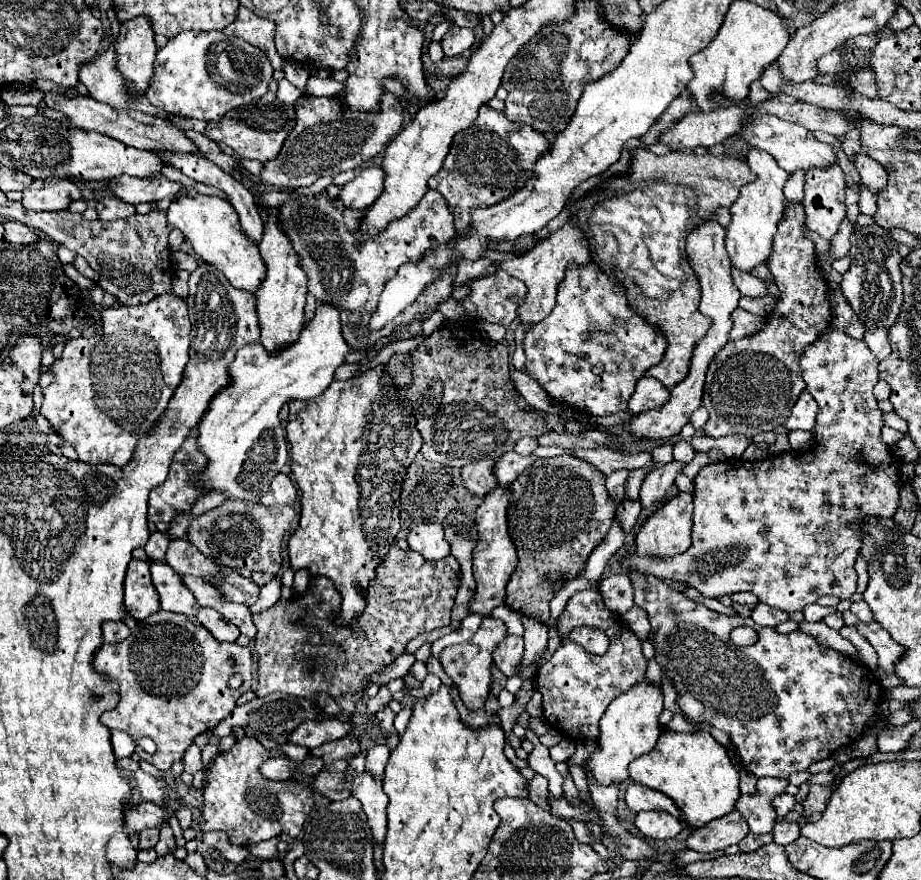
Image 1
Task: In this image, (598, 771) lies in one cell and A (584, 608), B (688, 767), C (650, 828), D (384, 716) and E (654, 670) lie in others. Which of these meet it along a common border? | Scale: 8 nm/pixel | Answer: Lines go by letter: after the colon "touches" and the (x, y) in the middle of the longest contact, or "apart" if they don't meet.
A: touches (611, 702)
B: touches (643, 754)
C: apart
D: apart
E: touches (652, 683)

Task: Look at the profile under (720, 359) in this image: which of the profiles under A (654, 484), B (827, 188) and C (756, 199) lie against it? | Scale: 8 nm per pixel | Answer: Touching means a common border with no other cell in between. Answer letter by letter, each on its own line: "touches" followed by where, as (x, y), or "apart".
A: apart
B: touches (803, 213)
C: touches (776, 233)

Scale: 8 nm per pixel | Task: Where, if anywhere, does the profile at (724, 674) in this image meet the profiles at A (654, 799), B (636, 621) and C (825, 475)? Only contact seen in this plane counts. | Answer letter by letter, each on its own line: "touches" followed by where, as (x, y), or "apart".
A: apart
B: touches (647, 620)
C: touches (646, 574)

